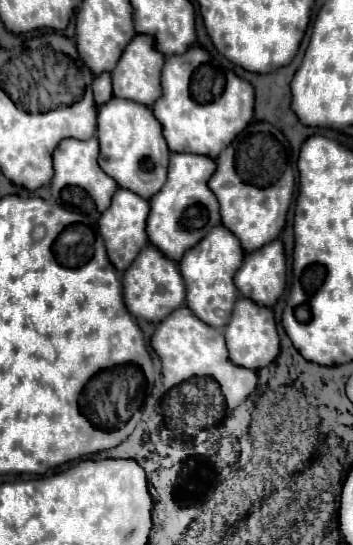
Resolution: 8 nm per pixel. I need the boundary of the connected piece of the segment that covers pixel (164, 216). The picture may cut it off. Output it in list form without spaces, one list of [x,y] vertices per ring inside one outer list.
[[[171,153],[167,183],[157,195],[151,197],[151,213],[147,219],[149,241],[169,259],[179,261],[189,247],[197,245],[207,235],[207,231],[221,221],[217,197],[207,187],[207,181],[215,169],[217,163],[205,155]]]

